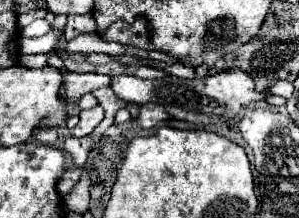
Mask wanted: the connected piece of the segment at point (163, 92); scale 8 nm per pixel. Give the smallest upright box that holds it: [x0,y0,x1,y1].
[110,68,262,124]

